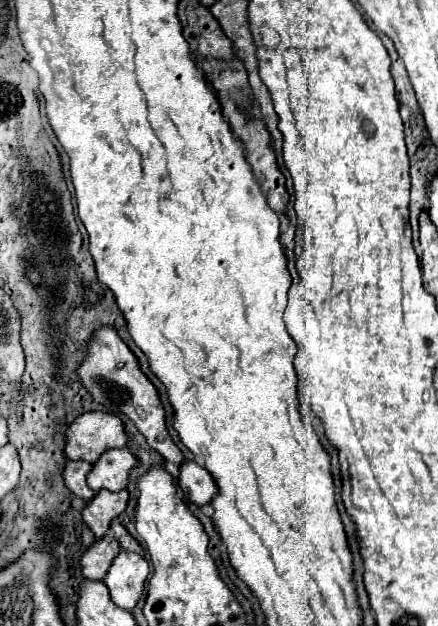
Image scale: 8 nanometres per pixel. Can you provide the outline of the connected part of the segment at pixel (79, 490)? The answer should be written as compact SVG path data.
M68 460L66 462L66 470L64 470L64 480L66 480L66 486L80 498L84 498L86 502L90 502L94 498L94 490L86 484L86 476L88 472L92 470L92 464L90 462L72 462Z

